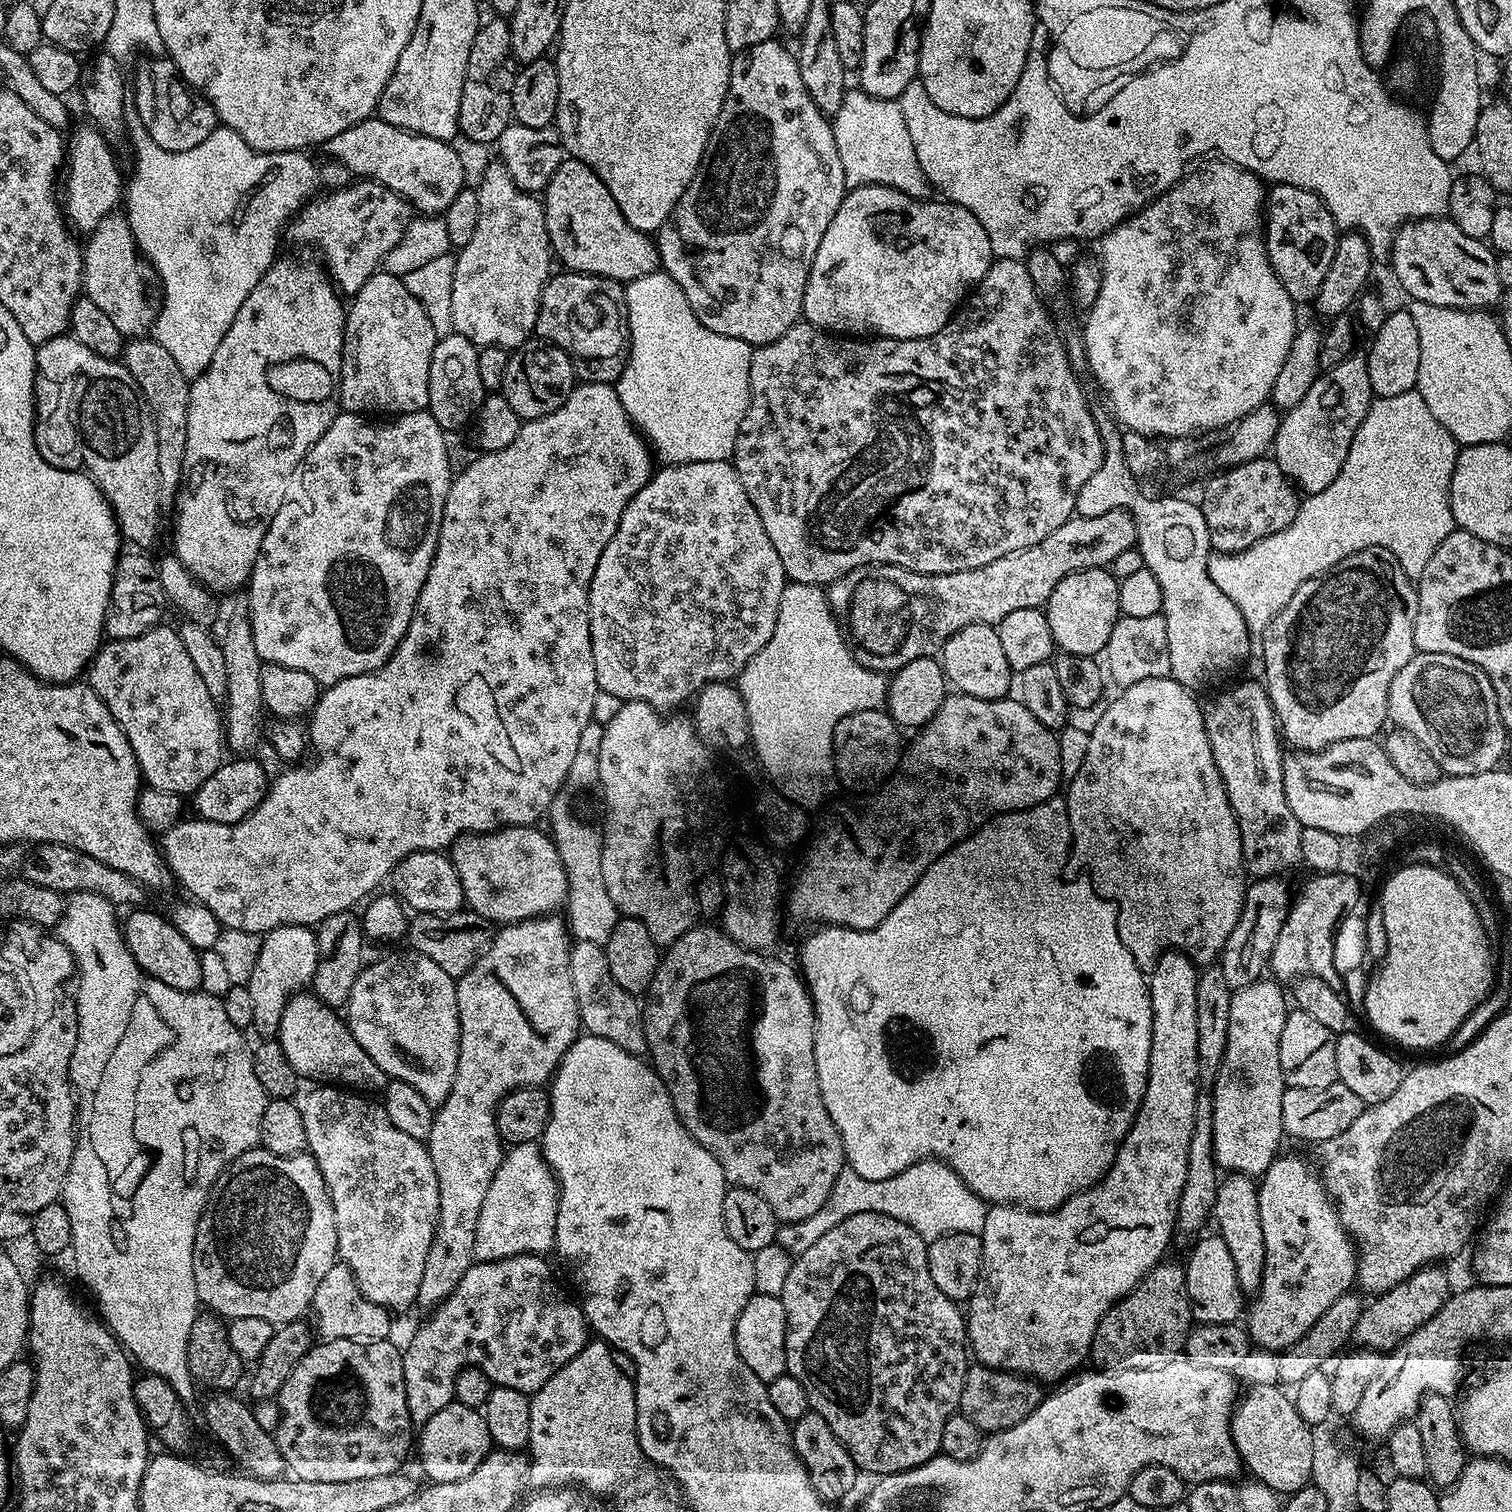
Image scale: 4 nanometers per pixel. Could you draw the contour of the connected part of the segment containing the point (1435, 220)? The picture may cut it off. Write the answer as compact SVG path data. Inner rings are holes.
M1428 216L1425 220L1409 220L1396 232L1392 239L1392 272L1404 292L1412 300L1430 302L1434 306L1447 308L1466 308L1469 310L1488 310L1499 305L1502 289L1498 282L1497 253L1484 240L1470 238L1470 234L1462 234L1458 226L1450 218L1444 216Z

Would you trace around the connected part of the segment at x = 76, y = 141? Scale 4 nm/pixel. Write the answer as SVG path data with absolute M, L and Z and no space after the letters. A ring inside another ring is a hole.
M95 126L80 128L66 148L66 175L62 180L62 211L77 233L87 234L102 222L122 200L125 177L120 177L120 164L112 153L110 140Z

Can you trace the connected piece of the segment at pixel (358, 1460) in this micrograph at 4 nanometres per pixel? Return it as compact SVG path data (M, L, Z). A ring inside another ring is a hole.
M391 1339L361 1342L359 1340L326 1340L313 1343L308 1353L294 1366L290 1378L282 1386L278 1397L280 1424L276 1427L275 1438L278 1450L284 1459L284 1467L295 1479L306 1482L351 1482L354 1478L378 1478L378 1474L394 1474L405 1466L408 1451L414 1448L414 1425L410 1410L406 1406L406 1386L404 1385L404 1357L401 1349L392 1345Z

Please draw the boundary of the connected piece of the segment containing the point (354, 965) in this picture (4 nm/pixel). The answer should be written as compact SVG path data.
M352 910L330 914L330 918L315 925L314 931L318 954L316 964L312 965L311 991L326 1007L333 1010L343 1009L350 998L354 978L358 978L366 960L364 957L366 937L361 917Z

